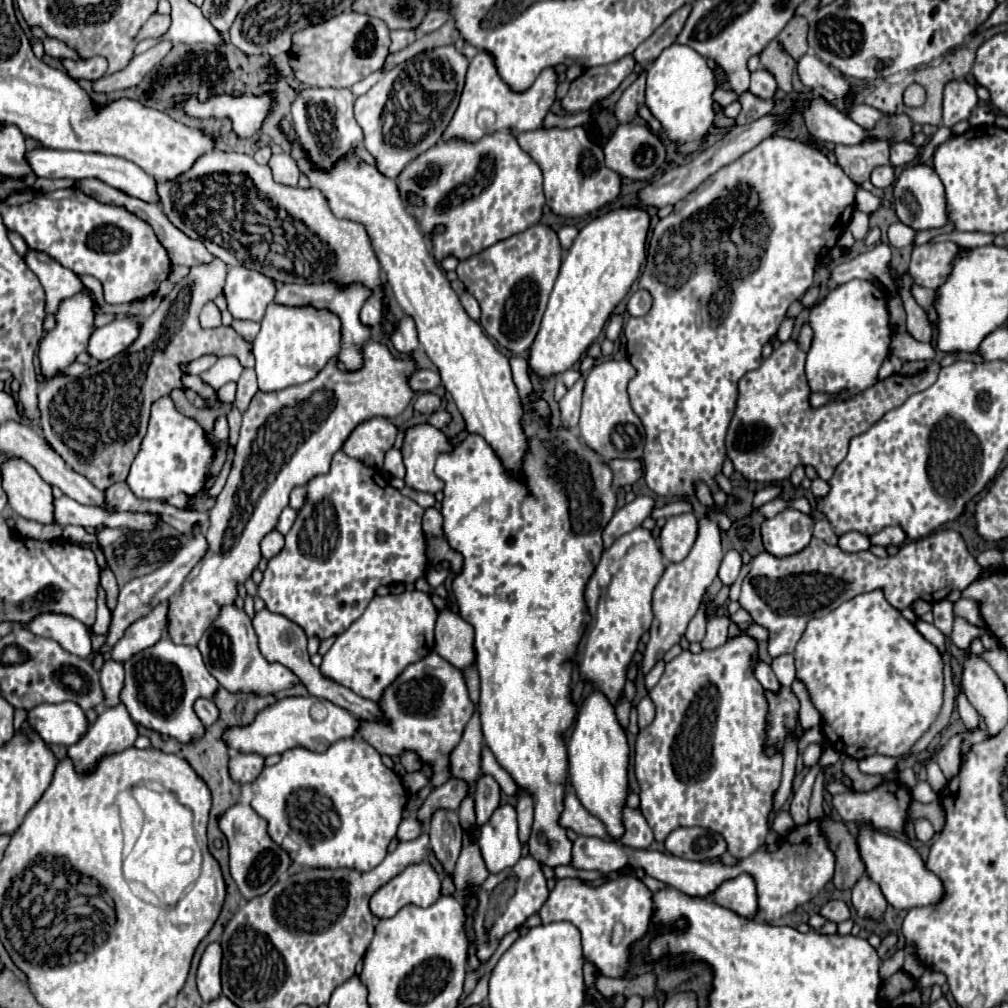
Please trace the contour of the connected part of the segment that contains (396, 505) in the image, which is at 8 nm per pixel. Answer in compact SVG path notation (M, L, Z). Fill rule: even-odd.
M338 451L332 459L332 467L328 473L324 475L316 475L308 485L308 499L304 503L304 507L298 511L298 517L292 525L292 529L288 531L286 535L286 545L284 549L274 557L270 559L268 563L268 569L264 571L264 579L258 587L258 595L264 599L266 603L266 609L270 609L272 613L280 613L284 617L288 617L290 621L298 623L304 633L308 637L318 637L320 641L332 637L332 635L340 635L344 633L350 623L354 623L362 613L364 609L368 607L370 599L376 595L376 589L380 585L392 585L392 583L416 583L416 579L420 579L424 573L426 573L426 567L428 567L428 559L426 559L426 539L424 539L424 533L422 533L422 507L418 503L414 503L412 499L404 497L398 489L394 489L384 477L380 471L376 469L368 469L364 463L348 457L344 451Z

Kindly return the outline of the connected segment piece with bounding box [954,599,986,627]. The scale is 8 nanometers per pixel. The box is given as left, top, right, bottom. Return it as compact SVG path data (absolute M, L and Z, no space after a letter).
M958 599L954 603L954 615L958 617L964 617L968 623L972 625L978 625L978 627L986 627L982 617L980 617L980 609L974 601L968 601L968 599Z

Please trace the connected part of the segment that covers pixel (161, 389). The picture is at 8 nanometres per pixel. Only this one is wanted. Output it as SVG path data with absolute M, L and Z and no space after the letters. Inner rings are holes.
M214 259L210 265L198 265L190 269L190 275L184 281L176 283L170 295L162 299L162 305L142 323L140 337L120 355L100 361L80 377L56 377L48 385L40 389L40 411L42 411L42 431L52 449L82 477L86 477L98 489L108 489L118 481L126 481L130 465L140 451L140 443L148 429L150 407L160 397L172 393L172 389L184 389L182 385L182 365L190 363L202 355L234 355L242 367L254 367L252 345L244 341L240 335L230 335L230 331L206 331L198 323L198 309L204 303L212 301L218 293L222 293L224 277L228 273L228 265L220 259Z

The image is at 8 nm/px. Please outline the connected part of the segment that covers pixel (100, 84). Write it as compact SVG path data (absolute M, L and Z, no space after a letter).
M160 41L156 43L152 49L148 49L146 53L142 55L136 55L130 65L114 75L106 75L98 81L92 83L92 91L94 93L110 93L110 91L116 91L116 89L128 89L128 87L136 87L144 75L156 65L160 63L172 49L172 41Z

